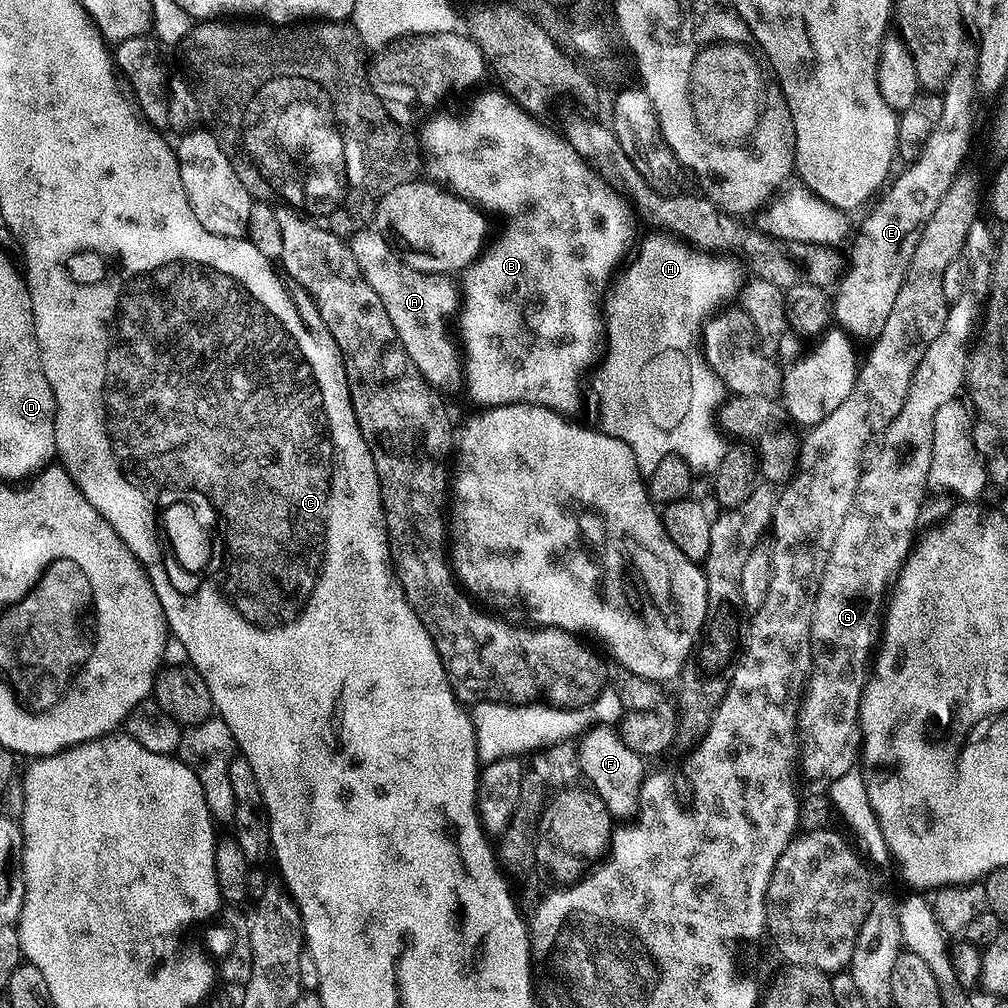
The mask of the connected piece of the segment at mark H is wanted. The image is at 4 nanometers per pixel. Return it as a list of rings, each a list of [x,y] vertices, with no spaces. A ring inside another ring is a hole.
[[[652,230],[648,234],[649,236],[644,241],[642,241],[643,239],[639,241],[639,244],[641,244],[640,249],[638,249],[639,244],[635,249],[635,252],[637,251],[636,257],[634,257],[634,252],[631,259],[623,265],[619,275],[613,279],[604,297],[602,321],[604,324],[606,347],[603,349],[602,359],[595,365],[594,371],[591,373],[591,376],[593,375],[592,392],[596,395],[596,408],[600,411],[600,424],[598,423],[598,428],[599,431],[610,434],[622,442],[626,442],[626,446],[630,446],[630,450],[634,450],[634,458],[638,462],[638,470],[640,471],[640,475],[645,478],[651,474],[654,466],[658,466],[658,462],[662,462],[662,458],[666,458],[667,456],[682,458],[692,467],[693,473],[700,474],[700,472],[708,472],[708,474],[712,474],[715,473],[716,467],[722,462],[726,451],[726,443],[724,444],[725,437],[718,427],[718,413],[720,405],[726,399],[726,389],[724,383],[715,376],[712,372],[712,367],[708,365],[707,360],[704,358],[702,351],[702,329],[705,321],[713,313],[739,297],[740,289],[746,283],[746,268],[739,259],[737,259],[738,261],[731,260],[730,257],[724,256],[725,254],[713,254],[711,251],[703,251],[665,231]]]

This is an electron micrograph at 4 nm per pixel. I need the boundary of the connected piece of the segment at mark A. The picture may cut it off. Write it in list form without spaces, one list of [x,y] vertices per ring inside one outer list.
[[[369,226],[360,232],[356,232],[350,238],[350,247],[366,282],[374,286],[378,298],[382,298],[382,306],[386,306],[386,314],[390,314],[390,322],[394,322],[394,330],[414,366],[424,375],[426,380],[437,390],[452,388],[459,385],[462,380],[462,352],[457,341],[448,337],[448,319],[457,315],[462,304],[462,293],[455,279],[444,274],[429,274],[414,270],[396,251],[390,243],[387,235],[375,227]]]

